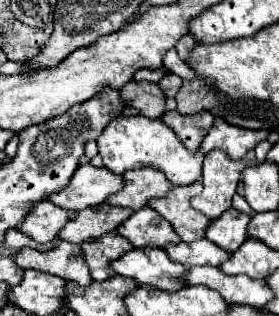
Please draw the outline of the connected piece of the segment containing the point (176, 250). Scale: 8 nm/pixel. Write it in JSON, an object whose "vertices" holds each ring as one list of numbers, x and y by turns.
{"vertices":[[198,239,192,243,176,243,176,245,164,245,164,251,168,257,176,263,182,263,184,267,194,267,194,265,220,265,230,257,224,249,218,245,210,243,208,239]]}

